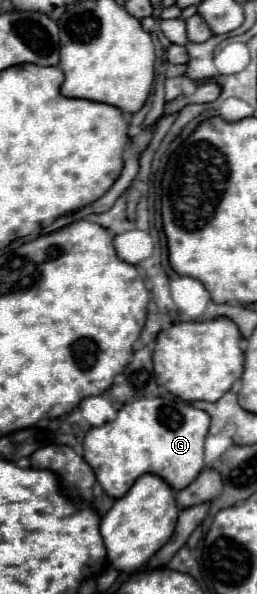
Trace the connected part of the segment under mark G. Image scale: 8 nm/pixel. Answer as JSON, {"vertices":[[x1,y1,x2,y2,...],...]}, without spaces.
{"vertices":[[134,398,126,402,116,420,90,428,84,438,84,460,92,466,100,486,112,498,122,498,142,474,162,476,174,490,182,490,204,468,204,440,210,416,176,398]]}

